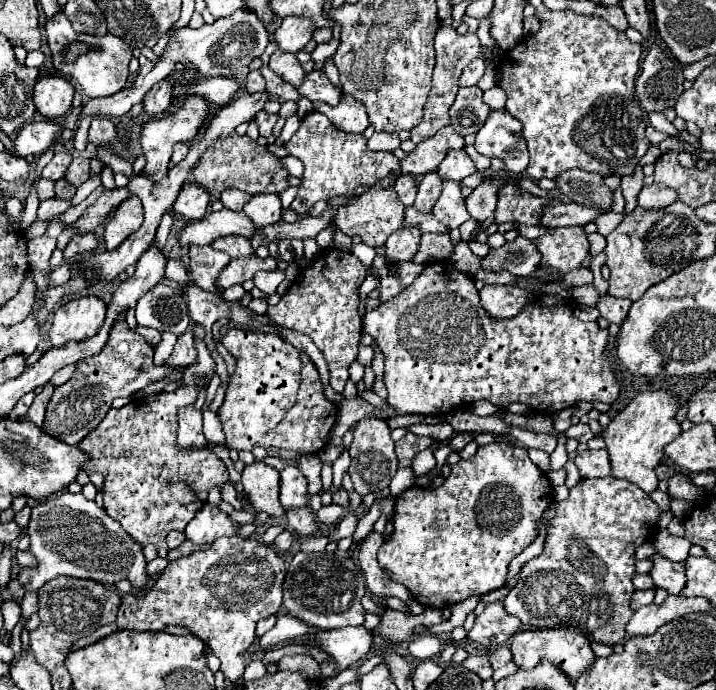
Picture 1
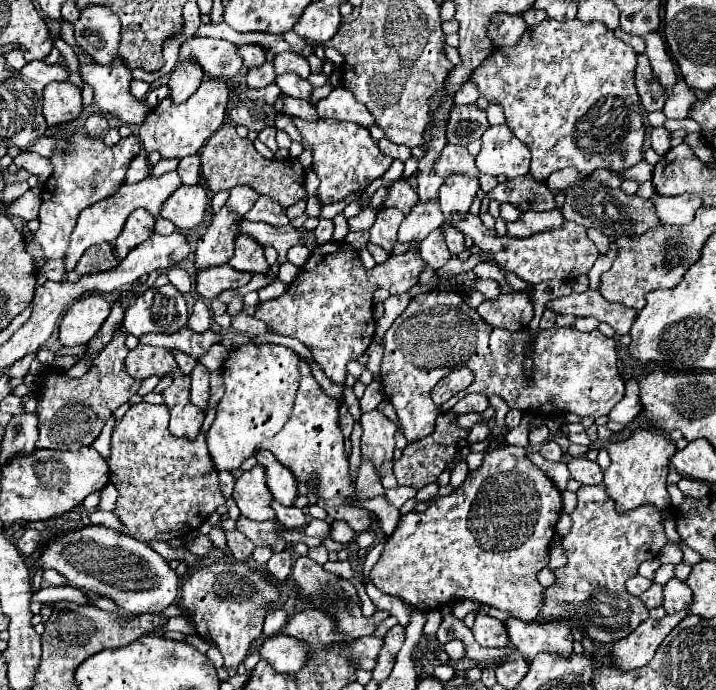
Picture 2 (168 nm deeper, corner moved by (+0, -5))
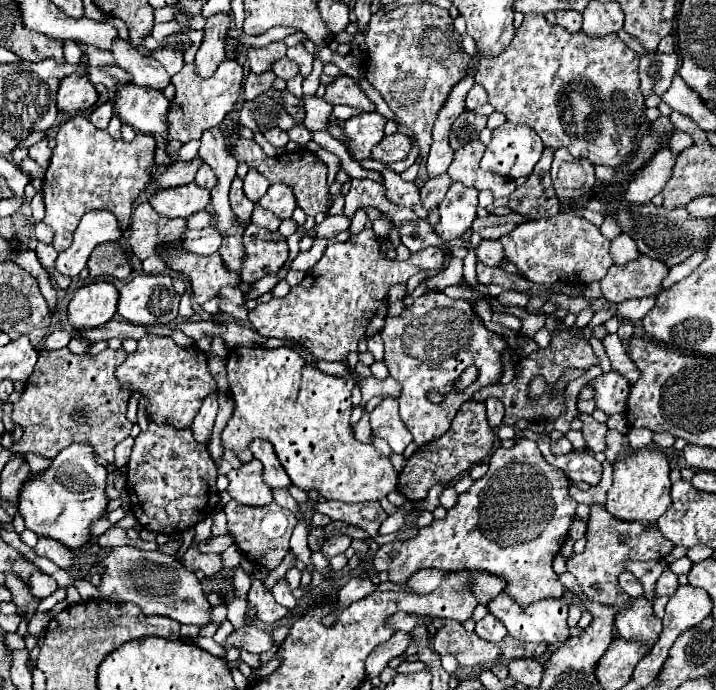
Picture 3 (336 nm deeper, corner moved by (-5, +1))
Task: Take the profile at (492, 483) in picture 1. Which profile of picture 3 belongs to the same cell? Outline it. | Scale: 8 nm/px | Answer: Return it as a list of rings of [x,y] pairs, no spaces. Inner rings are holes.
[[[516,439],[514,447],[498,447],[490,459],[488,473],[472,485],[468,493],[458,497],[456,507],[448,511],[446,519],[436,519],[430,527],[420,529],[420,533],[410,541],[396,541],[382,545],[374,555],[374,569],[388,571],[392,583],[406,583],[406,579],[418,569],[440,569],[440,571],[462,571],[462,569],[482,569],[496,577],[508,581],[504,593],[512,595],[520,605],[534,603],[546,597],[562,597],[564,587],[558,581],[558,575],[552,571],[552,559],[558,555],[564,545],[570,525],[576,517],[578,503],[568,493],[570,481],[564,471],[552,467],[542,457],[536,441]],[[498,515],[498,517],[496,517]],[[496,519],[496,521],[494,521]],[[396,551],[392,557],[390,553]]]

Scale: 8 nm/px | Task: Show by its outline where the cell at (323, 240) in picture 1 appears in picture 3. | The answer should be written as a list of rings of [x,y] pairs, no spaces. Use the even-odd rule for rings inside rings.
[[[374,159],[370,161],[360,161],[360,165],[368,171],[380,171],[382,177],[384,177],[384,187],[386,187],[386,197],[400,205],[400,207],[410,207],[420,219],[428,219],[428,211],[422,207],[422,201],[420,201],[420,193],[416,189],[414,183],[408,183],[404,181],[398,173],[394,173],[392,169],[388,169],[386,165],[380,165],[376,163]]]

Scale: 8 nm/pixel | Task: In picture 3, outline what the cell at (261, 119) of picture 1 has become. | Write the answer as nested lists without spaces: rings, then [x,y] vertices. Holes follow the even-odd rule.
[[[274,127],[274,129],[268,129],[266,133],[264,133],[264,137],[274,145],[274,147],[284,147],[290,139],[288,139],[288,135],[286,135],[286,131],[282,131],[282,129],[278,129],[278,127]]]

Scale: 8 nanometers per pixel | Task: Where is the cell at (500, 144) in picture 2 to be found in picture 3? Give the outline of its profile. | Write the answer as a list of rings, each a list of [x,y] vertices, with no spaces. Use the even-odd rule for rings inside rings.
[[[506,121],[492,131],[492,141],[486,147],[480,165],[484,171],[508,179],[528,177],[538,163],[542,149],[544,145],[540,137],[528,125]]]

